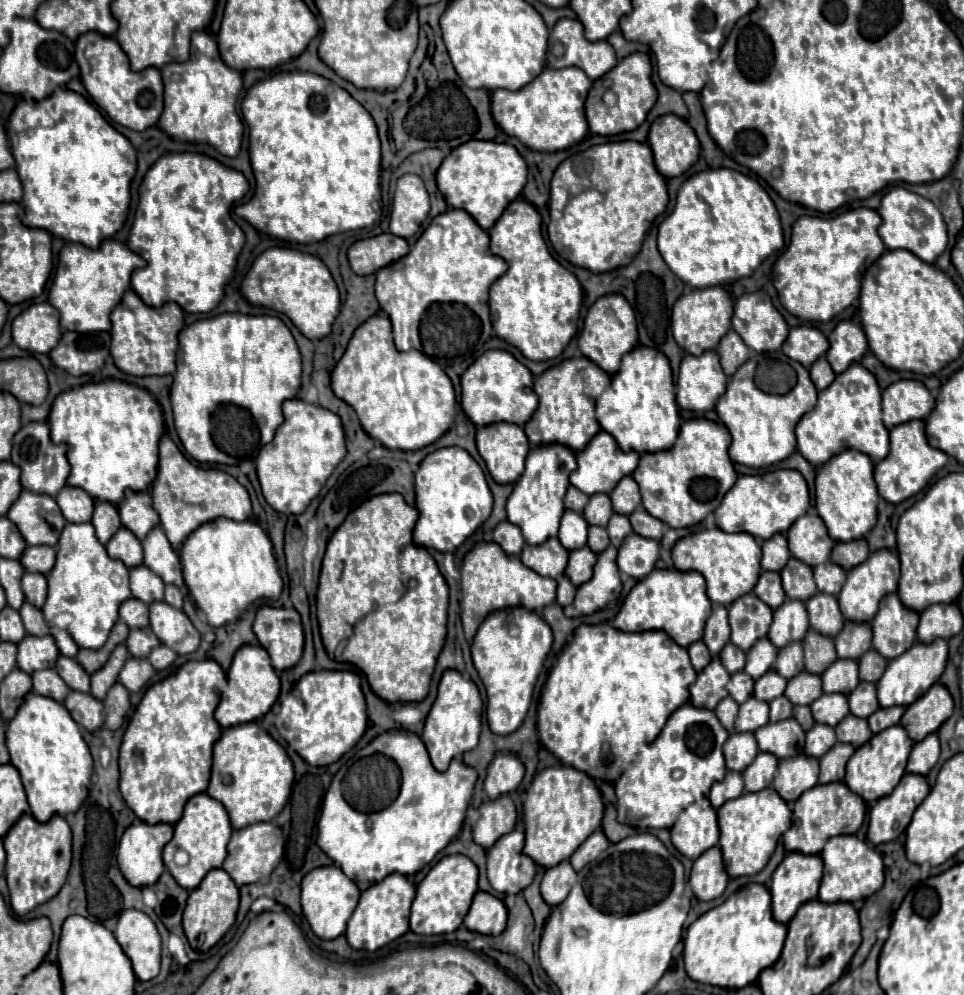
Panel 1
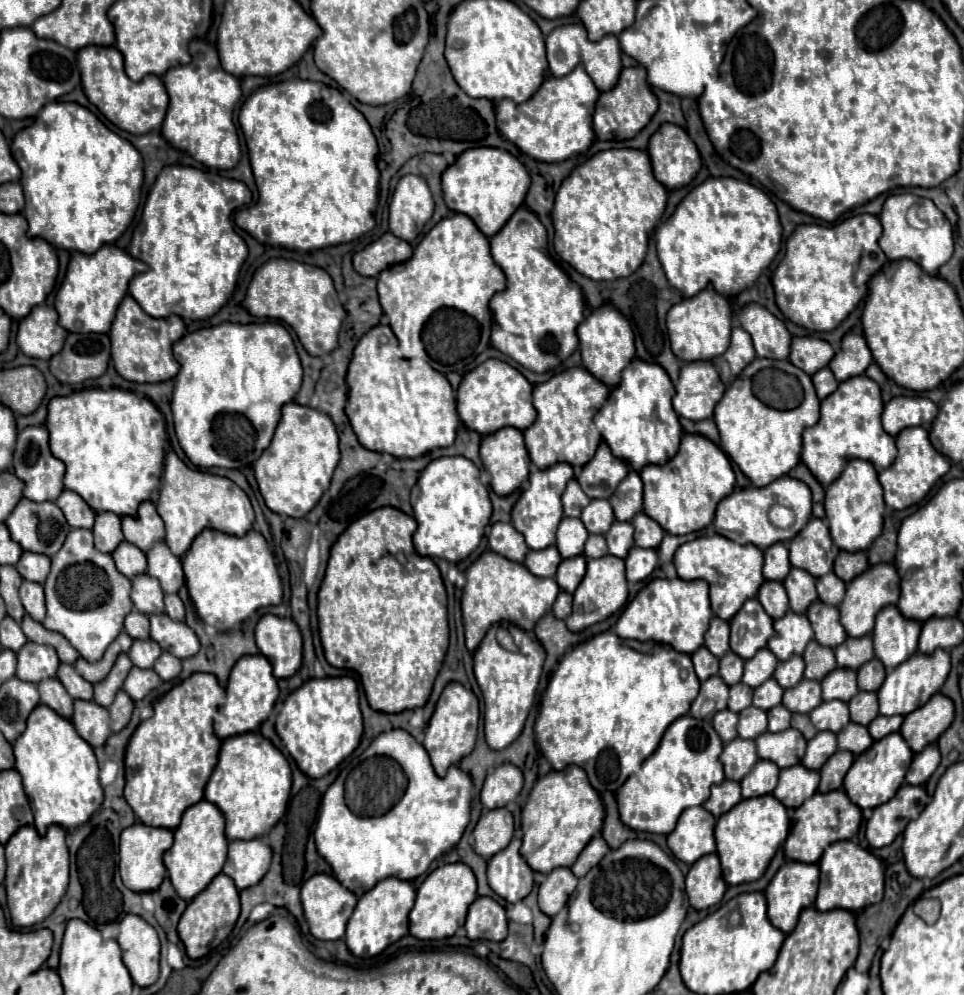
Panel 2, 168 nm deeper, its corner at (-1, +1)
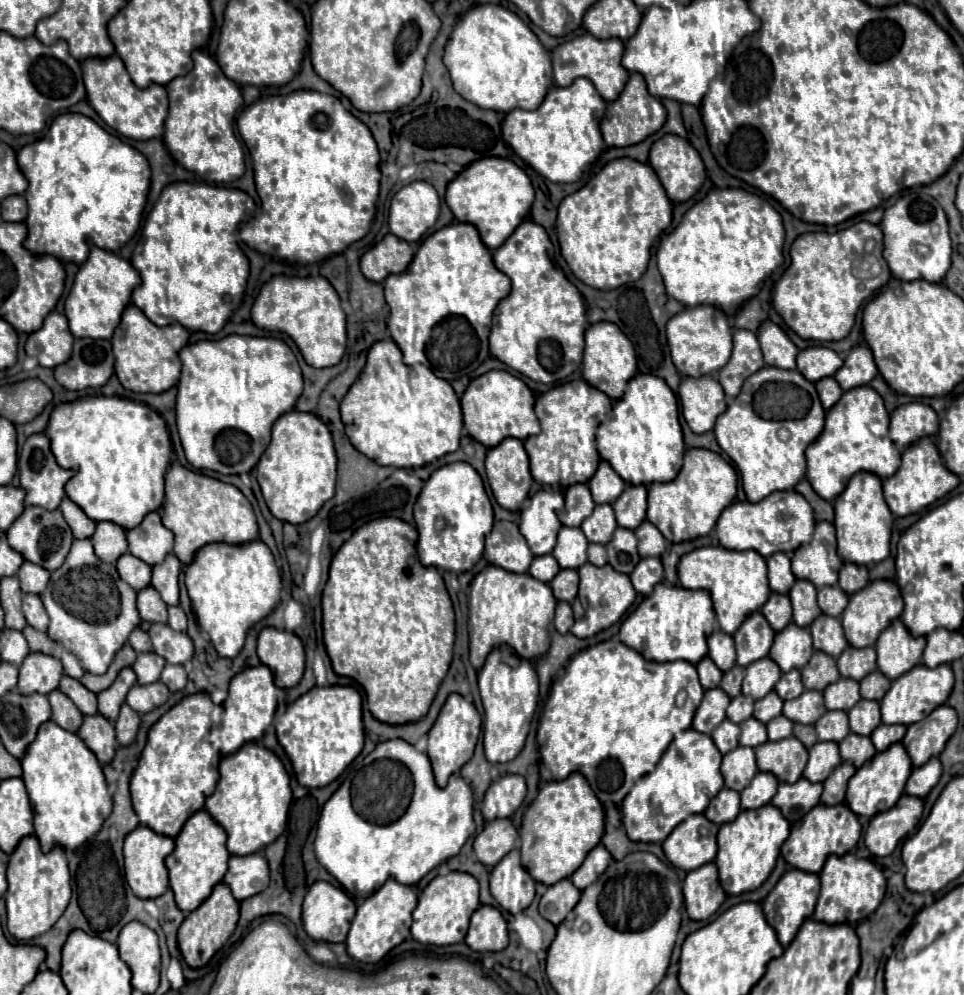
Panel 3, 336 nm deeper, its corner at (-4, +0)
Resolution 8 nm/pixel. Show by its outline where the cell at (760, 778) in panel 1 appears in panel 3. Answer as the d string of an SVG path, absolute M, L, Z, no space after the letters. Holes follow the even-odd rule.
M757 772L751 784L741 792L741 808L753 810L771 802L773 792L777 792L777 778L767 772Z

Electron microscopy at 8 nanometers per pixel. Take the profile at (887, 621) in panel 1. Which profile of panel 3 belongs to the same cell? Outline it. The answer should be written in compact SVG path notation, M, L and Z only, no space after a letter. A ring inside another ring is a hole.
M893 620L889 628L885 628L877 640L877 668L881 674L889 676L889 680L893 680L893 676L901 676L901 672L909 672L909 668L913 668L913 664L921 662L921 652L925 650L925 638L915 638L909 634L909 630L901 624L901 620Z

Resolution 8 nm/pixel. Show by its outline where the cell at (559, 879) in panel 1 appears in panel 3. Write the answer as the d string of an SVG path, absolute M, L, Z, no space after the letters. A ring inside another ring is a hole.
M561 880L547 888L547 892L539 902L539 912L545 920L557 926L575 908L579 898L581 898L581 892L571 884L571 880Z

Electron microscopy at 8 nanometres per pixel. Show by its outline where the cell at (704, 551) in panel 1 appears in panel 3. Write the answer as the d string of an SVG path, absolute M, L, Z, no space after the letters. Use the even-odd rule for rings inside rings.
M705 546L705 548L693 550L681 558L679 582L687 590L707 590L711 594L713 610L725 634L737 632L743 620L753 612L757 612L771 594L769 582L767 582L765 558L755 550L735 552L735 550L725 550L721 546L717 548Z

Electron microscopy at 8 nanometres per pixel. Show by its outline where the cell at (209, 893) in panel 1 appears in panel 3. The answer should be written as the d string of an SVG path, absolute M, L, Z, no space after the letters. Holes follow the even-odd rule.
M217 884L213 894L197 908L193 910L179 928L179 950L183 960L191 968L203 968L213 954L227 942L227 938L233 934L239 920L239 904L233 898L231 890L225 884Z

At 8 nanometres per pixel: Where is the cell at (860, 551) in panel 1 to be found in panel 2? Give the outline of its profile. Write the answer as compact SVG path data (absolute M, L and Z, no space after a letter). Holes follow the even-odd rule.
M840 551L834 561L834 573L846 583L866 569L868 569L868 557L864 551L854 551L854 553Z

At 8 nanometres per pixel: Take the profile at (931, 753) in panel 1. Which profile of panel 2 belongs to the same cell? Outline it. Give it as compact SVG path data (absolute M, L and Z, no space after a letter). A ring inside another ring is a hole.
M932 743L930 747L926 747L926 751L920 751L918 755L914 755L912 765L906 773L906 783L924 785L930 779L930 775L936 771L938 763L940 763L940 751Z

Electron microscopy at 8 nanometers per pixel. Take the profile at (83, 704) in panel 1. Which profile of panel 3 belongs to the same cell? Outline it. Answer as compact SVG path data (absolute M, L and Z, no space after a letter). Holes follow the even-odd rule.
M101 714L85 716L77 736L97 756L101 766L105 766L113 760L115 750L117 750L117 740L115 740L115 728L107 718L103 718Z

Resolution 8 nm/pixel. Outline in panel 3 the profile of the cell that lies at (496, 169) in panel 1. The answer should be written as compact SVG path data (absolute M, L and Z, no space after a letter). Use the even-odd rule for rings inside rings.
M481 158L447 186L445 202L459 222L473 224L479 230L483 244L493 252L513 234L517 224L527 218L533 202L533 186L529 176L511 160Z

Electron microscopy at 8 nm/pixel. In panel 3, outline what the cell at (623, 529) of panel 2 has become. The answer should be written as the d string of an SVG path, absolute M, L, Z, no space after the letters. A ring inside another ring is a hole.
M617 528L613 534L613 540L607 544L607 554L609 554L609 560L607 560L609 566L613 566L617 572L631 574L641 560L637 554L637 538L633 530Z

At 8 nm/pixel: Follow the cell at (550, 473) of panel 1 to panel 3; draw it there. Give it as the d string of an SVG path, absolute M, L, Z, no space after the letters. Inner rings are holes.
M559 488L539 490L521 510L519 530L535 556L551 554L561 528L559 512L563 510L563 492Z

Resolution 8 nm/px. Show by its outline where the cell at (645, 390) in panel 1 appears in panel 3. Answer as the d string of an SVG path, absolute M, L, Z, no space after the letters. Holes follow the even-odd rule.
M639 374L627 384L627 392L613 404L611 416L597 428L597 452L627 484L669 482L683 464L685 442L679 424L675 394L665 380Z

